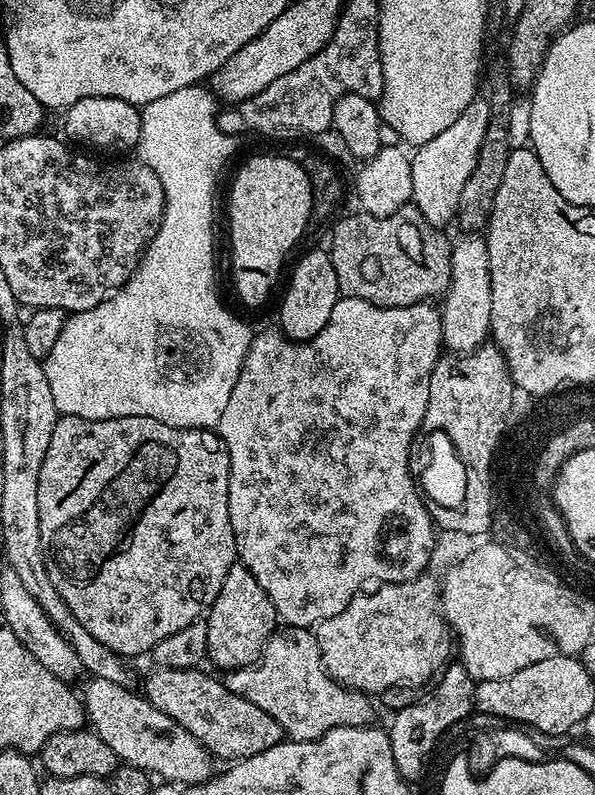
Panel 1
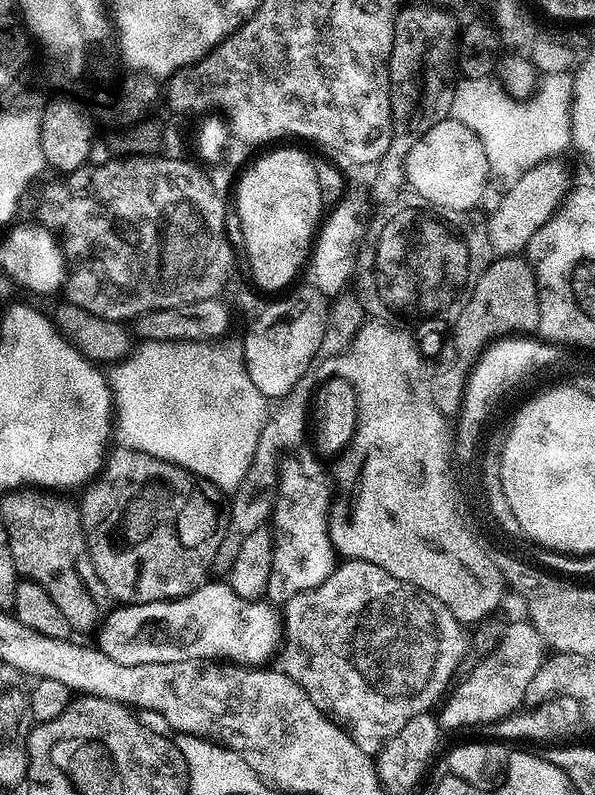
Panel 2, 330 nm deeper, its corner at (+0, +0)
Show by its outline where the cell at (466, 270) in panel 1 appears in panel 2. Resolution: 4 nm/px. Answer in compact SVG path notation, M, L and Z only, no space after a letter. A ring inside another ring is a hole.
M560 158L544 160L507 185L508 193L497 202L492 217L486 220L493 253L500 256L523 253L530 238L534 238L537 230L546 226L546 222L559 211L570 191L568 168L562 161Z

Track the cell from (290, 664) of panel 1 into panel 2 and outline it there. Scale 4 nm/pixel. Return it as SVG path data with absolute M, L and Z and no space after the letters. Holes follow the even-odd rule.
M206 582L198 590L173 600L159 600L145 604L125 604L109 611L99 625L98 647L106 658L122 662L122 666L146 666L187 660L211 661L214 656L229 656L229 661L244 666L264 666L268 659L277 655L282 643L282 616L271 603L243 600L227 582Z

